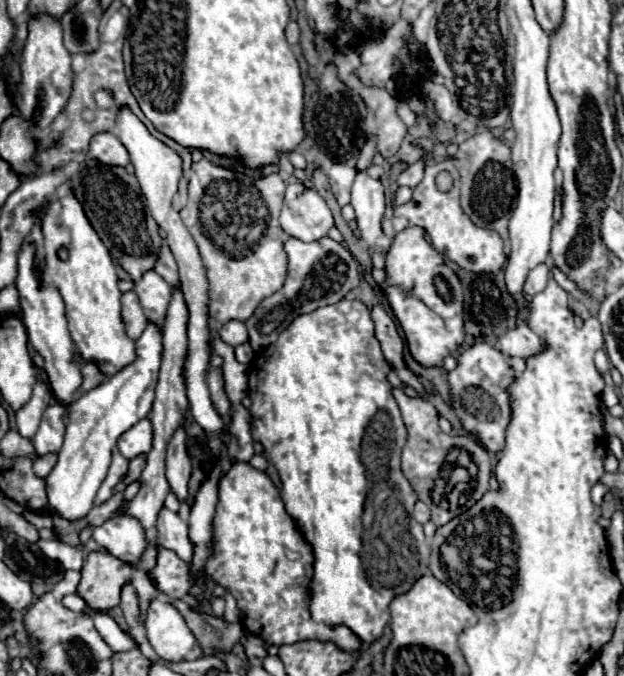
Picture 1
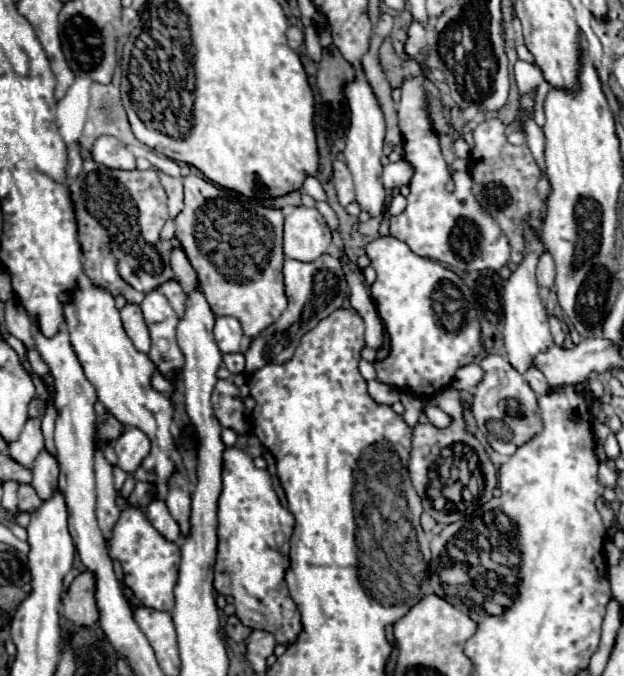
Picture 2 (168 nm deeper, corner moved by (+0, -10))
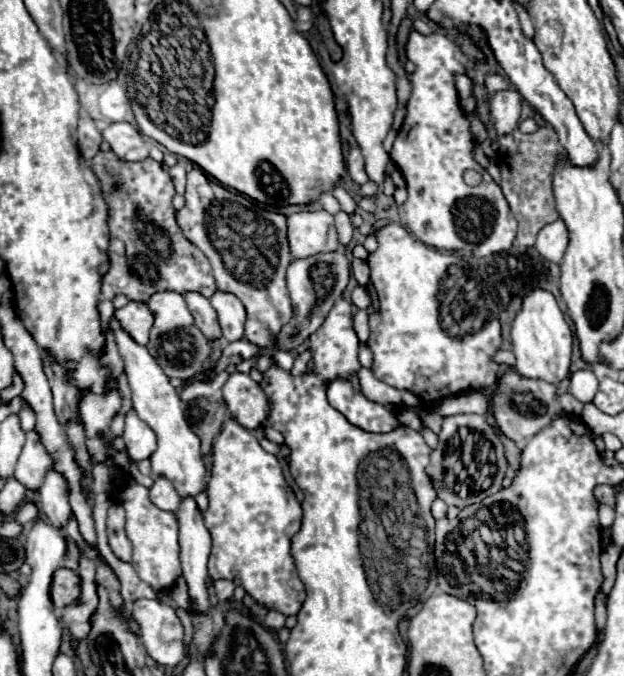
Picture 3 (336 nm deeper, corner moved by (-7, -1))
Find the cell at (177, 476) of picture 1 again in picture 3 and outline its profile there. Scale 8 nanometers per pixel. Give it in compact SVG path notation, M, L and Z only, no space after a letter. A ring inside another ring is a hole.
M185 496L181 500L179 510L175 512L177 520L179 520L179 544L181 544L181 566L183 566L183 578L189 584L189 596L193 600L193 608L201 610L201 612L209 612L211 604L209 604L209 594L205 588L205 580L207 580L207 560L209 560L209 552L211 552L211 534L205 526L203 514L197 508L197 502L193 496Z

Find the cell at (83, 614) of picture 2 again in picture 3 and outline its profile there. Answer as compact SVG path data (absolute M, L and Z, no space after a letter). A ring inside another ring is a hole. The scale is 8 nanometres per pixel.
M59 568L53 576L53 586L51 586L51 598L55 608L75 604L79 600L79 594L81 594L79 574L69 568Z

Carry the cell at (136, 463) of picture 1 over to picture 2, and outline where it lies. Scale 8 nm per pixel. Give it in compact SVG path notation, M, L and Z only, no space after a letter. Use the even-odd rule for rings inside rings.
M86 285L66 293L62 301L66 315L64 329L70 333L70 341L76 351L76 357L88 381L96 387L100 403L122 425L139 428L151 440L150 454L141 463L140 469L134 473L134 477L136 480L154 479L154 485L162 485L162 483L166 485L175 471L175 464L171 459L175 447L171 433L174 409L172 409L172 401L150 385L150 379L156 371L154 363L150 363L148 355L140 353L130 343L128 335L124 333L120 313L114 307L114 297L108 291L98 289L94 285Z

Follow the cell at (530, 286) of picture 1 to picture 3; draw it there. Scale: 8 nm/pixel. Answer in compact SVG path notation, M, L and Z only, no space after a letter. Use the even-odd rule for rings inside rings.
M561 220L545 226L539 234L537 234L537 252L549 260L549 262L555 262L559 264L563 254L565 254L565 248L567 248L567 230L565 230L565 224Z

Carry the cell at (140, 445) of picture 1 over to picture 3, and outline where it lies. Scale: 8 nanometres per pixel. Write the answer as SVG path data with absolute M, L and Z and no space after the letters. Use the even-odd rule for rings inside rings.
M129 412L125 416L125 432L123 432L123 442L127 446L127 452L129 452L129 458L135 460L135 462L141 462L141 460L147 460L155 446L157 446L157 440L155 440L155 432L145 426L145 422L141 422L133 412Z

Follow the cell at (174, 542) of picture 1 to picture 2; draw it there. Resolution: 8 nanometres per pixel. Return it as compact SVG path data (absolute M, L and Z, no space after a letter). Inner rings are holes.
M152 499L146 507L146 517L148 521L170 541L178 541L180 539L180 529L178 523L172 519L170 511L166 509L166 503L160 499Z

